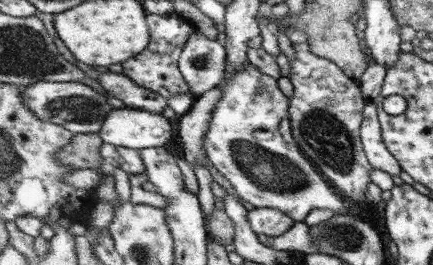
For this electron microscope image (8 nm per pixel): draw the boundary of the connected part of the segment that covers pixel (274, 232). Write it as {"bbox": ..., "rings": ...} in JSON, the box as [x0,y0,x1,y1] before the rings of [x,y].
{"bbox":[248,207,297,237],"rings":[[[258,207],[248,213],[248,222],[257,234],[267,234],[271,237],[286,234],[297,223],[281,210]]]}

